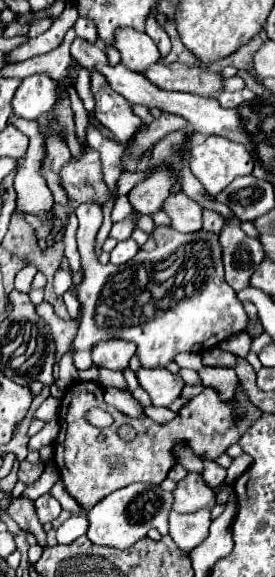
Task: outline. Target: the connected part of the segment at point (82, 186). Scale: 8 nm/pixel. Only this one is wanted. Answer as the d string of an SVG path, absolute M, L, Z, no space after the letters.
M83 145L83 155L79 159L73 159L61 169L61 179L73 205L97 201L103 207L113 197L103 181L99 153L89 145Z

